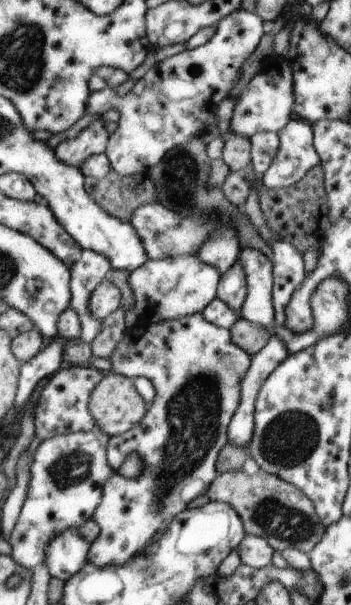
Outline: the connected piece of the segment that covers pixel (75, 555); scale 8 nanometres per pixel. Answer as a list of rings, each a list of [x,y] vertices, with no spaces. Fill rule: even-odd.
[[[69,528],[53,538],[53,542],[47,548],[47,568],[51,576],[70,581],[78,572],[81,572],[87,564],[91,543],[87,542],[79,528]]]

